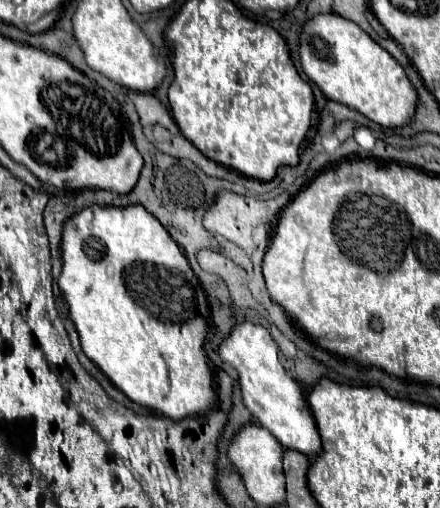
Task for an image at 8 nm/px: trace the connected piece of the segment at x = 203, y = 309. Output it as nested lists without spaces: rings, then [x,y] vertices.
[[[93,204],[67,220],[61,252],[63,272],[59,288],[69,306],[69,316],[77,326],[83,352],[107,378],[133,402],[173,420],[183,420],[207,412],[207,408],[215,408],[215,382],[205,352],[205,340],[213,332],[207,294],[201,284],[197,292],[199,280],[187,256],[163,224],[139,204],[125,208]]]

